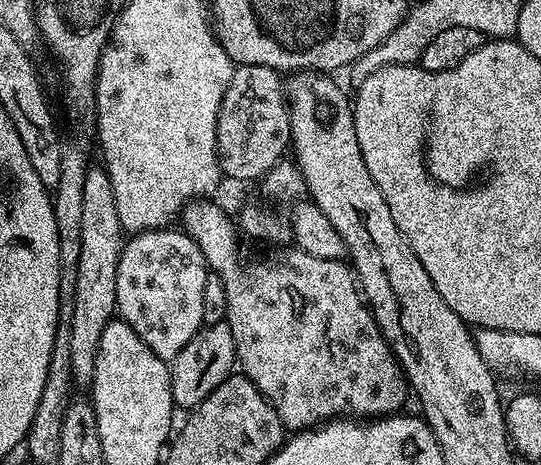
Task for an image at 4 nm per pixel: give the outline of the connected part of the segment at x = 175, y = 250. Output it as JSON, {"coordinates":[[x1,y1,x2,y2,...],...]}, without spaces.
{"coordinates":[[164,228,162,230,143,230,132,234,123,243,123,251,117,264,117,300,115,308,118,317,145,340,145,344,153,353,164,360,170,360,193,340,198,330,202,330,203,313,201,304,205,297,205,280,209,267,201,248,188,234,179,228]]}

